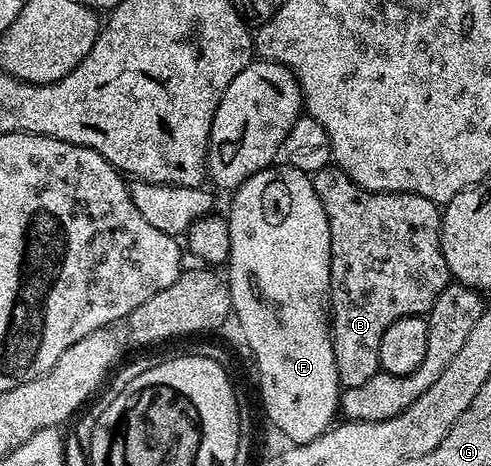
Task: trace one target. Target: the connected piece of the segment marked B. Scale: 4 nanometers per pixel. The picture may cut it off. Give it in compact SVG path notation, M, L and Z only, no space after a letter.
M327 168L317 171L313 175L314 187L322 201L324 212L328 216L328 228L330 229L330 300L328 303L329 313L332 315L332 337L334 340L334 355L336 356L336 372L339 383L343 387L363 386L372 380L372 376L379 373L380 367L380 340L384 340L384 332L396 320L401 318L413 318L415 316L429 315L432 304L444 292L446 286L451 285L450 269L442 255L442 215L439 203L428 200L419 194L374 194L371 190L361 190L343 170Z

